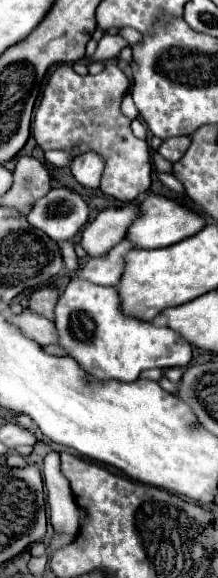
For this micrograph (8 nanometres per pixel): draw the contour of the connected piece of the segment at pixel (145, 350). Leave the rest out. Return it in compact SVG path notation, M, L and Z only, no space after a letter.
M72 276L72 286L66 286L56 304L56 328L60 346L68 350L94 378L116 378L132 382L148 368L186 368L192 358L192 346L184 336L168 326L154 326L122 312L122 300L116 286L98 286Z

